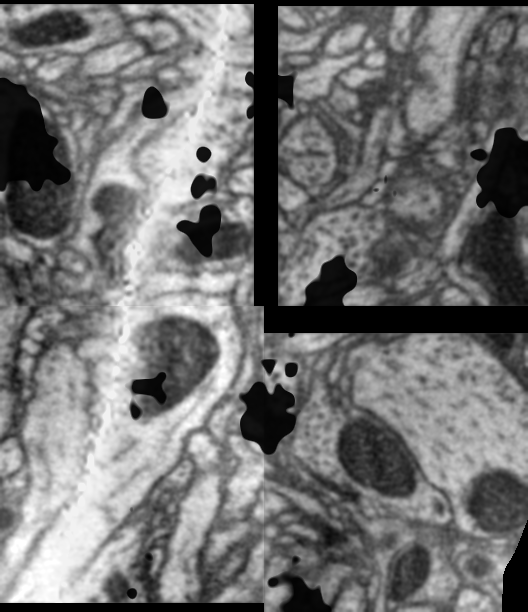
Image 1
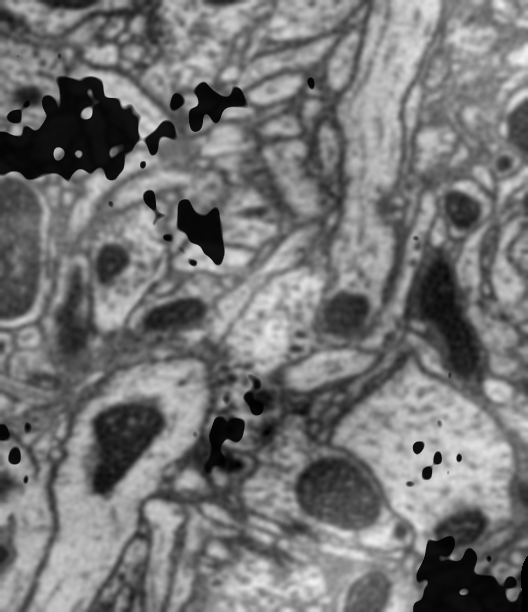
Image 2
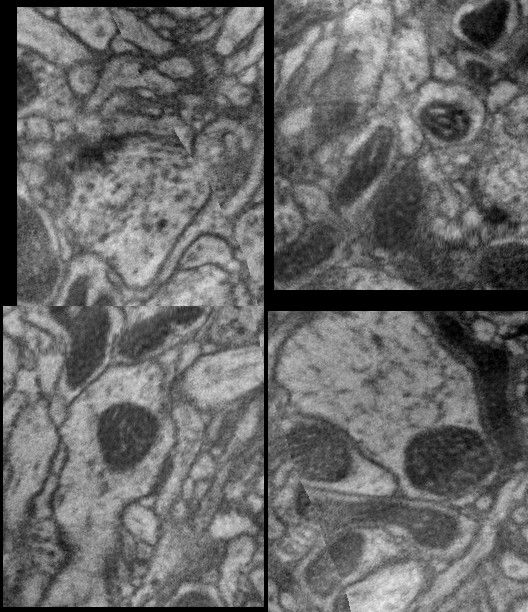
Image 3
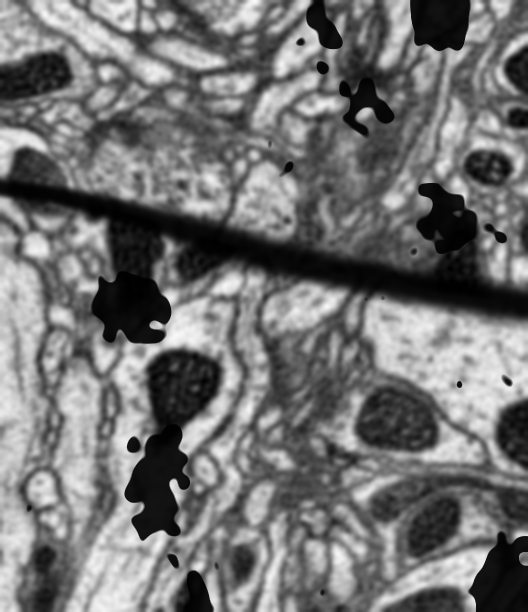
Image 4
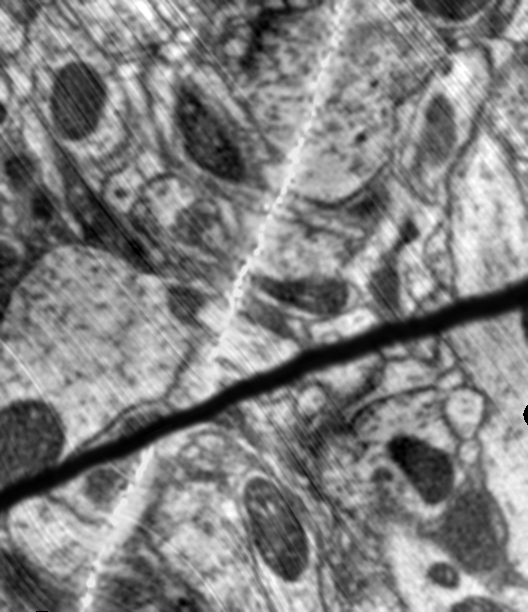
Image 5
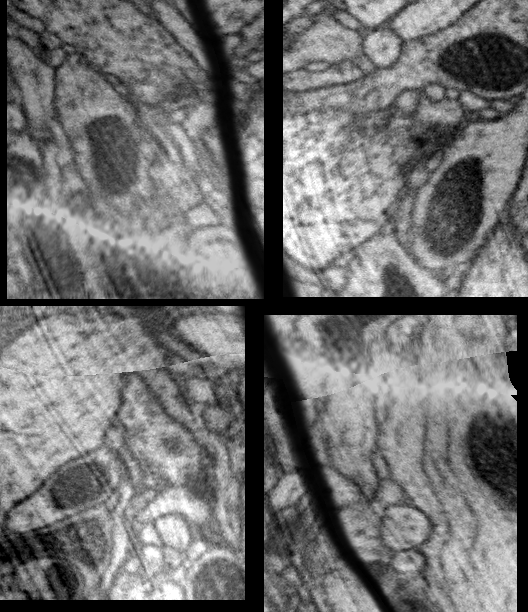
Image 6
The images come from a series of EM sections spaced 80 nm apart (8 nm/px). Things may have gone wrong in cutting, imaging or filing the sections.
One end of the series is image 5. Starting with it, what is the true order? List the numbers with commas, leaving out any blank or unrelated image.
5, 6, 3, 4, 1, 2

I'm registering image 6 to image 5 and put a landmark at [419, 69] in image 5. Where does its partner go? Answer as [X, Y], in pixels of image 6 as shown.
[444, 134]

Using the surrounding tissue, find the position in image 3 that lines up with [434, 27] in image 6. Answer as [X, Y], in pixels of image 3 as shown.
[32, 45]

